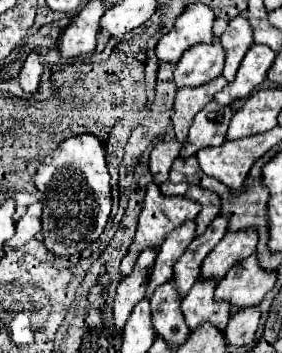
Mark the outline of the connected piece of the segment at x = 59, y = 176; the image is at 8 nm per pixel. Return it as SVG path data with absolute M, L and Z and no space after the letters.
M81 134L61 142L51 164L41 164L37 168L35 186L43 204L41 234L51 254L79 254L101 236L111 212L111 184L105 164L105 148L93 134Z

